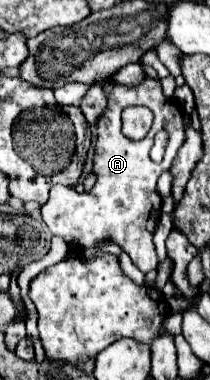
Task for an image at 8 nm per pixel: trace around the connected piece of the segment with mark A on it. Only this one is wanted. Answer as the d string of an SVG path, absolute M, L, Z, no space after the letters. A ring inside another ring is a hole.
M146 76L144 82L138 86L116 84L108 96L106 110L98 118L98 138L96 138L96 146L94 146L94 174L96 174L94 188L90 192L78 194L74 188L54 186L50 190L50 200L42 206L42 218L44 218L46 226L50 228L52 236L60 236L68 244L80 244L82 248L90 248L90 246L96 246L100 242L110 240L110 242L118 244L132 258L134 266L140 268L142 272L156 270L158 256L156 256L156 248L154 248L152 238L154 238L154 230L156 230L156 224L160 218L160 208L162 208L162 198L156 190L156 180L164 170L168 170L172 166L172 160L176 158L178 148L184 144L184 138L186 138L184 136L184 114L180 112L176 102L166 100L166 96L162 94L160 78ZM128 106L148 106L154 112L154 132L148 132L148 136L142 142L132 142L122 134L121 113ZM158 130L168 130L168 134L170 134L168 146L166 146L166 156L160 164L152 162L152 158L150 158L150 148L154 144L154 136Z

